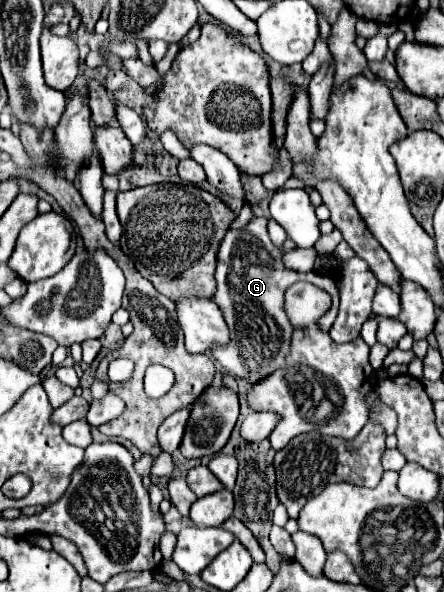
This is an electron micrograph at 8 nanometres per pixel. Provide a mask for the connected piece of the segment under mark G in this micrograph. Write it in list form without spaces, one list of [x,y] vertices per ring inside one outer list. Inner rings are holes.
[[[254,216],[244,228],[238,228],[238,230],[230,228],[224,240],[220,242],[218,262],[216,262],[216,272],[214,272],[216,294],[212,300],[224,312],[232,340],[228,348],[214,348],[212,358],[218,360],[226,372],[230,372],[236,378],[244,378],[248,384],[254,384],[254,380],[268,376],[268,372],[274,372],[276,368],[280,368],[280,364],[284,364],[284,358],[290,348],[290,336],[292,336],[292,324],[288,322],[288,316],[282,306],[284,292],[288,286],[292,286],[298,280],[306,280],[326,290],[332,296],[332,308],[318,320],[320,330],[328,332],[338,314],[336,282],[330,280],[328,276],[312,276],[312,272],[300,274],[300,272],[284,268],[282,252],[292,250],[294,244],[288,240],[282,248],[276,248],[268,236],[266,224],[268,224],[266,218]],[[236,248],[264,248],[268,252],[268,262],[262,262],[262,264],[248,262],[242,256],[236,256]]]

